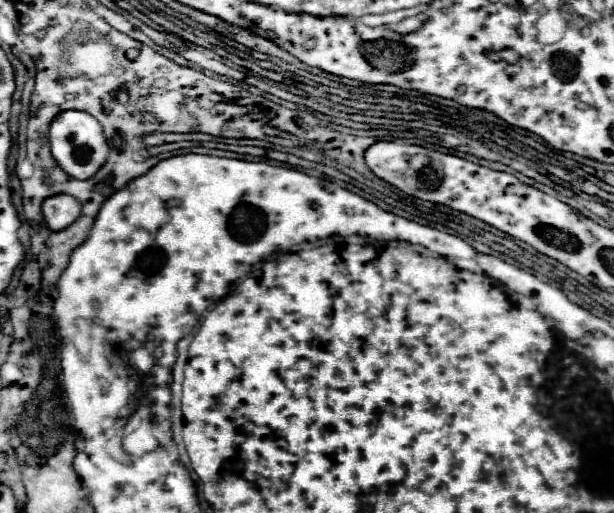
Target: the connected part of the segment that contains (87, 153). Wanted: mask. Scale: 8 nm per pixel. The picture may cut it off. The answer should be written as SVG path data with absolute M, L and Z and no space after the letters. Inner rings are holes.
M62 111L50 125L50 151L56 163L74 179L90 179L108 157L108 143L102 125L84 111Z

